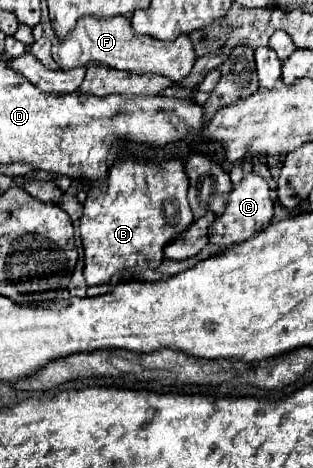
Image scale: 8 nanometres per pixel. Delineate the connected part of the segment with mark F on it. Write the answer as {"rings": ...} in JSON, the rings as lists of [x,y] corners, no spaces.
{"rings":[[[82,16],[76,22],[76,28],[66,38],[54,40],[52,56],[60,64],[62,70],[72,70],[72,68],[90,66],[90,64],[104,64],[116,70],[126,70],[126,72],[160,74],[174,82],[184,80],[198,58],[188,34],[182,34],[172,42],[162,42],[152,36],[136,34],[126,16],[114,16],[114,18]]]}

